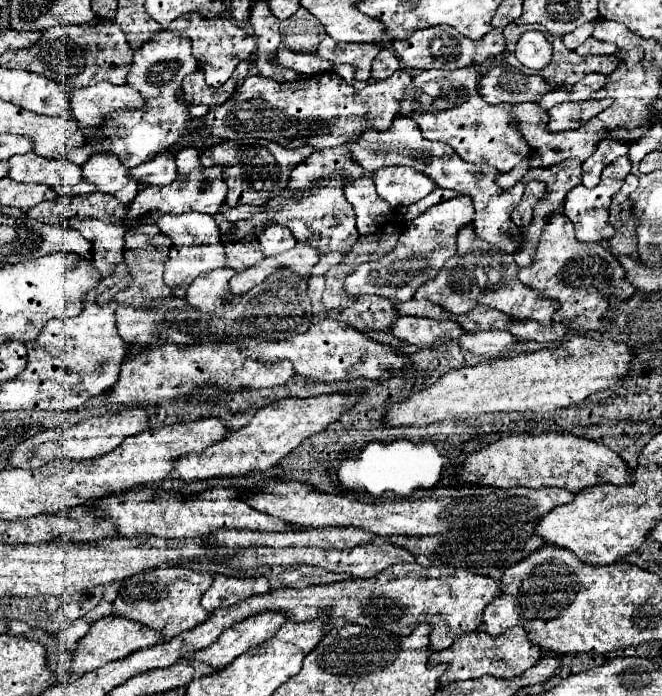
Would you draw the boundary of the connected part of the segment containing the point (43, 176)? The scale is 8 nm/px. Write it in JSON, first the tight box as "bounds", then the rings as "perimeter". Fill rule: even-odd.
{"bounds":[10,153,82,185],"perimeter":[[[36,153],[14,155],[10,161],[10,173],[14,181],[44,183],[44,185],[76,185],[82,181],[80,165],[68,159],[44,159]]]}

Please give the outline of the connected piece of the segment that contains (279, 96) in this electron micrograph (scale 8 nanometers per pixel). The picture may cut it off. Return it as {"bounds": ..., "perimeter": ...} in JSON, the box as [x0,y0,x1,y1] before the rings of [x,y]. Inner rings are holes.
{"bounds":[200,69,412,151],"perimeter":[[[398,69],[390,79],[368,85],[366,89],[354,89],[334,71],[302,77],[292,83],[276,83],[272,79],[262,79],[260,75],[252,75],[246,77],[232,93],[228,103],[210,109],[200,135],[214,135],[232,141],[272,139],[288,149],[308,145],[322,151],[360,139],[364,129],[388,129],[392,119],[398,115],[398,103],[402,101],[404,89],[410,81],[412,77],[406,69]]]}

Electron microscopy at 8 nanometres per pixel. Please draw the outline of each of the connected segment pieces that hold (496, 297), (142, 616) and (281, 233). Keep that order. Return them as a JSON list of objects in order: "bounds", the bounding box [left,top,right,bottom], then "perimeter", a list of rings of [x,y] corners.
[{"bounds":[414,225,558,327],"perimeter":[[[472,225],[464,227],[464,231],[458,233],[456,255],[444,263],[442,273],[438,273],[416,291],[414,299],[428,299],[440,305],[444,311],[456,315],[468,313],[478,305],[492,307],[516,319],[534,319],[546,327],[552,325],[552,315],[558,311],[558,301],[542,297],[536,291],[524,287],[518,279],[518,265],[514,263],[514,257],[478,239]]]},{"bounds":[112,567,212,641],"perimeter":[[[182,567],[148,569],[122,581],[118,597],[112,603],[114,615],[156,629],[162,633],[164,641],[170,641],[182,631],[190,631],[192,627],[198,627],[208,619],[208,613],[202,609],[200,599],[210,583],[212,575],[204,571],[190,571]]]},{"bounds":[258,225,296,257],"perimeter":[[[270,225],[264,233],[258,235],[258,243],[260,243],[262,253],[266,257],[272,257],[272,255],[284,253],[284,251],[290,251],[292,245],[296,243],[296,239],[292,237],[292,233],[286,227]]]}]

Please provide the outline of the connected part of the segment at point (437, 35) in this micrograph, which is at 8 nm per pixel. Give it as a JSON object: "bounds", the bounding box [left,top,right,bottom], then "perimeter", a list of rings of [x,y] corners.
{"bounds":[392,25,504,69],"perimeter":[[[440,25],[440,27],[412,31],[406,39],[396,39],[396,43],[392,43],[392,49],[394,49],[396,57],[406,67],[414,67],[414,69],[462,69],[462,67],[478,65],[486,57],[502,53],[504,51],[504,35],[502,35],[502,29],[494,29],[486,37],[482,37],[480,41],[470,41],[464,35],[460,35],[456,29],[448,29],[448,27]]]}

